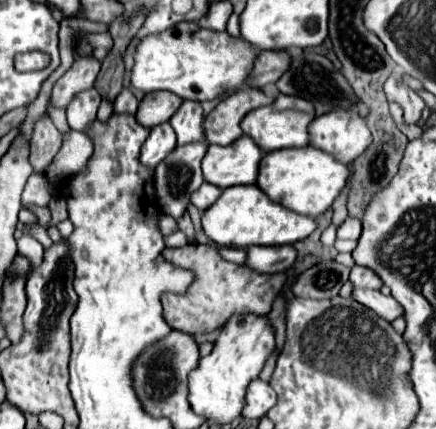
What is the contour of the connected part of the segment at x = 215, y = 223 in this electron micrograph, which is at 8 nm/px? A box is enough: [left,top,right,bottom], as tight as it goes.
[202,185,318,249]

